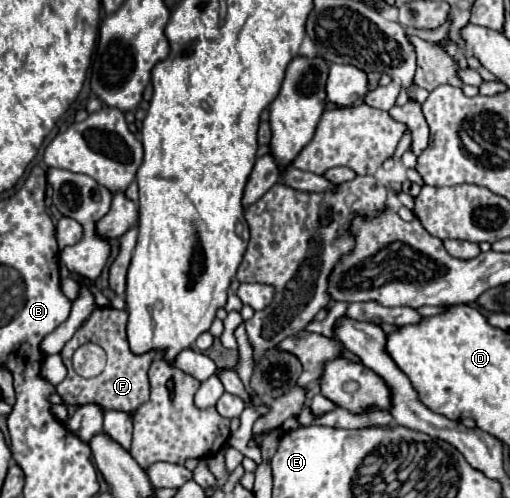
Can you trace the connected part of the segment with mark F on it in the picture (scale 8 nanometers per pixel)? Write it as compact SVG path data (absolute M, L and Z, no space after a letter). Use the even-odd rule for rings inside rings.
M96 308L92 316L86 320L84 326L76 330L76 334L66 342L62 348L62 360L68 368L68 376L56 386L56 392L62 396L64 404L70 406L82 406L88 402L100 404L104 410L124 410L124 412L134 412L140 404L144 404L150 398L150 384L148 384L148 366L152 360L156 360L158 354L150 350L150 354L134 354L130 350L130 344L126 342L126 322L128 322L128 312L116 310L116 308ZM94 342L104 348L108 362L106 368L100 376L96 378L82 378L72 370L72 354L78 346Z

